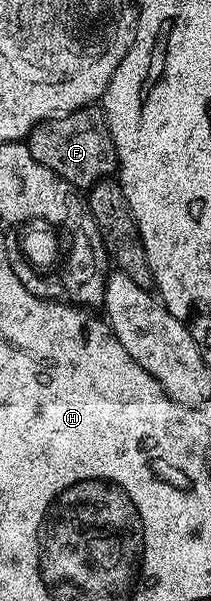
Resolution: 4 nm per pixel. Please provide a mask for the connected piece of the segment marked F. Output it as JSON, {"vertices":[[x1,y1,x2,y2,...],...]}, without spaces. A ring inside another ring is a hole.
{"vertices":[[87,104,82,109,85,112,85,118,81,118,77,126,74,125,70,114,56,118,51,120,53,130,45,130,45,134,49,134,45,142,27,142,27,145,33,159,47,167,62,182,73,188,76,186,92,188,97,182,112,179,116,175,117,153,115,144,111,140,104,109,97,104],[93,114,97,114,97,121,93,120]]}

